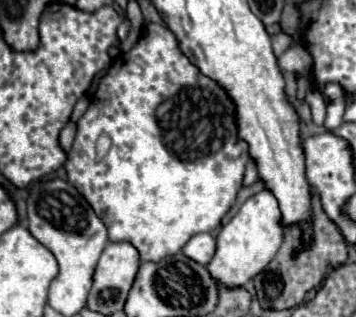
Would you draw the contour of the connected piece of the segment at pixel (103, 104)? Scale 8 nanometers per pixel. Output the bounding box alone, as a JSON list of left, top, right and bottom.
[64,23,250,261]

